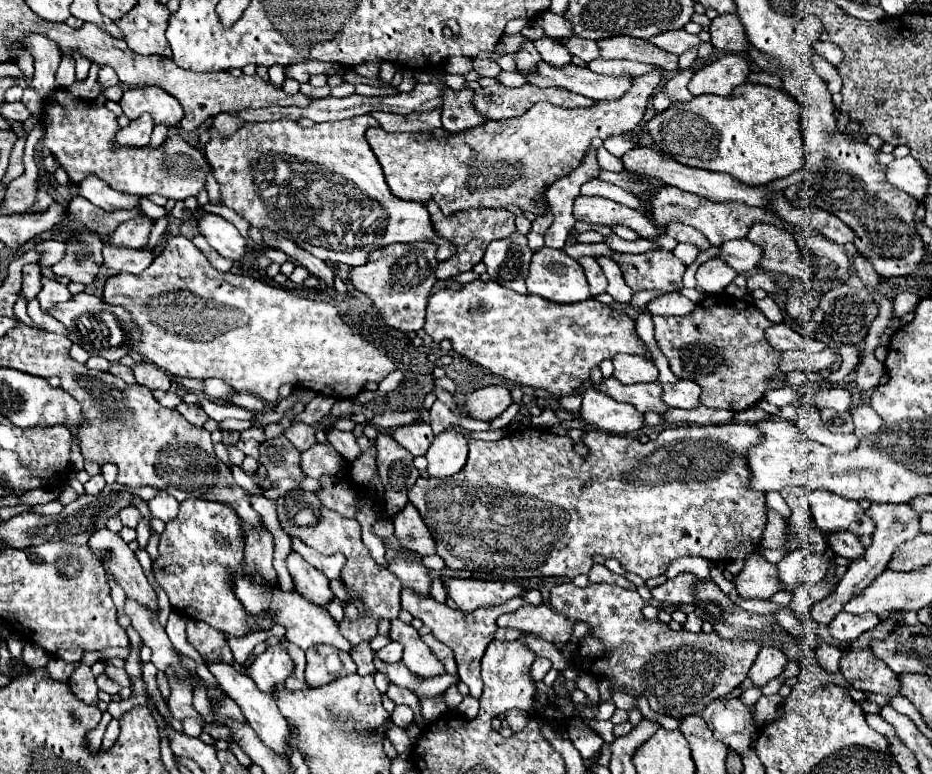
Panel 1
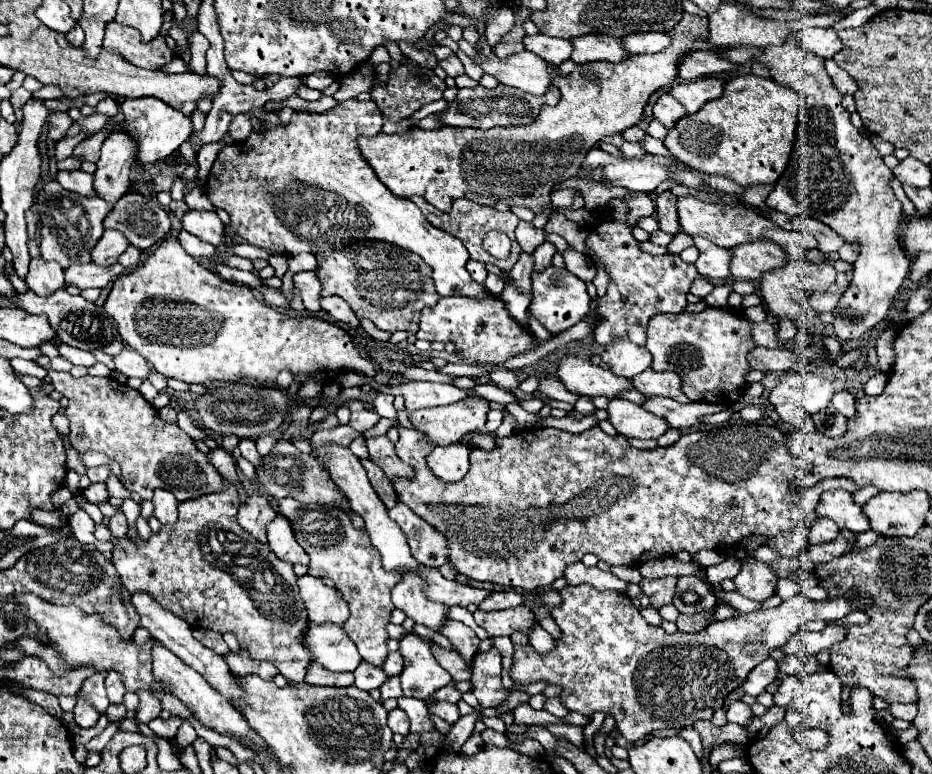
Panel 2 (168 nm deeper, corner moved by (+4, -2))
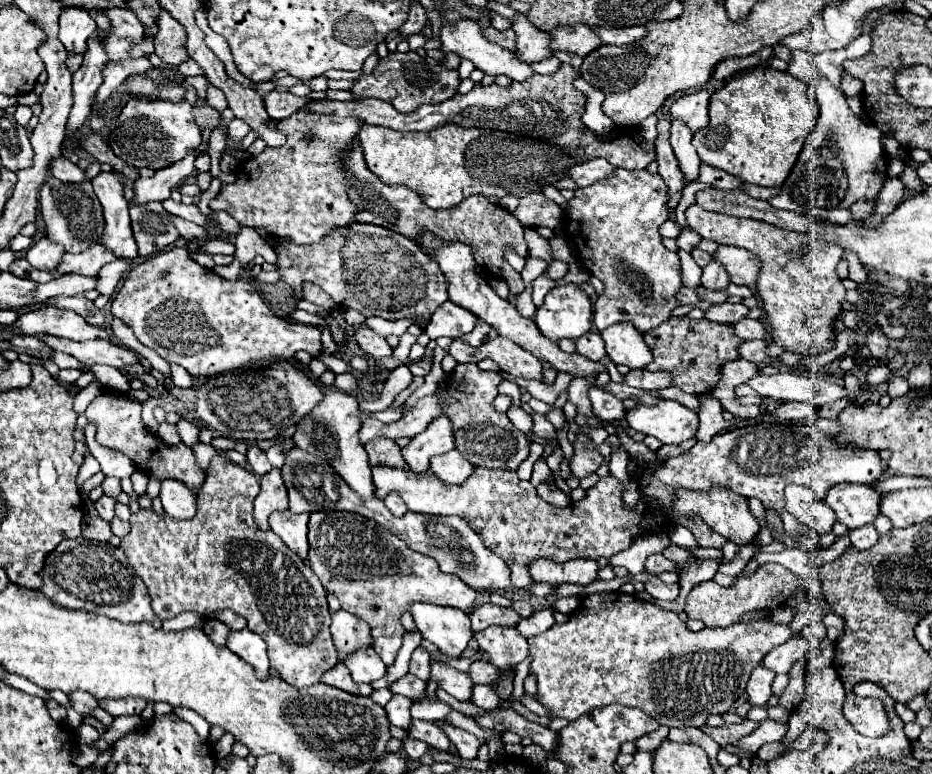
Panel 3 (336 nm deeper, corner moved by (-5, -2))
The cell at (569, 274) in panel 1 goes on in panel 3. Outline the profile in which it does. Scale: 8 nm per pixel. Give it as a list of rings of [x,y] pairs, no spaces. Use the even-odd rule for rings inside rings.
[[[578,285],[554,287],[544,305],[536,311],[534,321],[550,341],[578,339],[592,327],[592,301]]]

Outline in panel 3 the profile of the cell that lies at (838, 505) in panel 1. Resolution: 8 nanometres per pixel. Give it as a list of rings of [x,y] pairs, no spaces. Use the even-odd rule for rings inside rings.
[[[840,483],[826,493],[824,503],[832,507],[838,521],[842,521],[848,529],[858,529],[862,525],[874,523],[880,513],[880,499],[880,493],[872,485]]]

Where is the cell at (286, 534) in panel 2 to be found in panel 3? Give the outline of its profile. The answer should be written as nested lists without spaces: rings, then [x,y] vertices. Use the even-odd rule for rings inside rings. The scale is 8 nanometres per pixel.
[[[290,509],[276,511],[270,515],[270,529],[302,559],[308,557],[308,515],[294,515]]]

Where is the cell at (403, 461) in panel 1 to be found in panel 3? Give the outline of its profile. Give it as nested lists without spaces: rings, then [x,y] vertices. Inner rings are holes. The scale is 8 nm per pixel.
[[[386,437],[372,439],[370,443],[364,445],[364,449],[368,453],[370,465],[388,465],[388,467],[398,467],[398,469],[406,467],[402,451],[392,439],[386,439]]]

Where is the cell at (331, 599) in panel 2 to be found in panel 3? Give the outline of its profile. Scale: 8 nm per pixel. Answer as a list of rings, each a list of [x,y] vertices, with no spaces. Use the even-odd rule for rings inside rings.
[[[336,611],[332,613],[332,637],[334,637],[334,645],[336,645],[336,651],[340,655],[340,661],[344,661],[350,653],[358,651],[358,649],[368,649],[372,647],[372,633],[370,633],[370,627],[346,613],[346,611]]]

